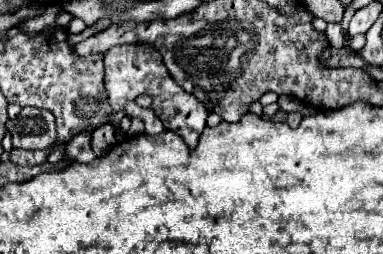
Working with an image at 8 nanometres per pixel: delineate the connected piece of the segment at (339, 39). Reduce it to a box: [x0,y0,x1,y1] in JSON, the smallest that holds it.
[325,23,344,48]

